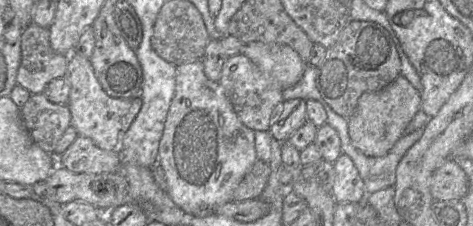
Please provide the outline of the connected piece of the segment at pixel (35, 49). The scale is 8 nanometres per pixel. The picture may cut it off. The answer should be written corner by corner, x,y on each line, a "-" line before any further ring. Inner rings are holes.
33,21
26,25
21,33
21,60
17,71
16,82
31,94
43,93
46,85
53,79
64,77
69,55
53,51
49,41
49,28
41,27

